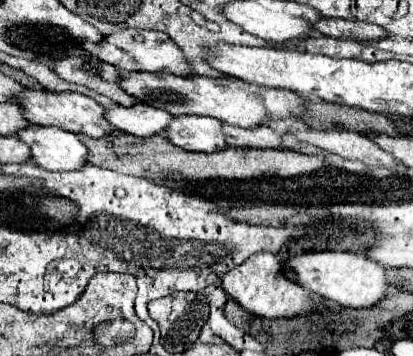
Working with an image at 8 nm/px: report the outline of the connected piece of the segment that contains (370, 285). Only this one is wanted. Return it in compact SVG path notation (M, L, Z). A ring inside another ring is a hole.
M325 250L325 252L305 252L287 260L287 266L295 272L295 280L309 292L329 298L341 306L349 308L369 308L375 306L387 292L385 268L363 254Z

